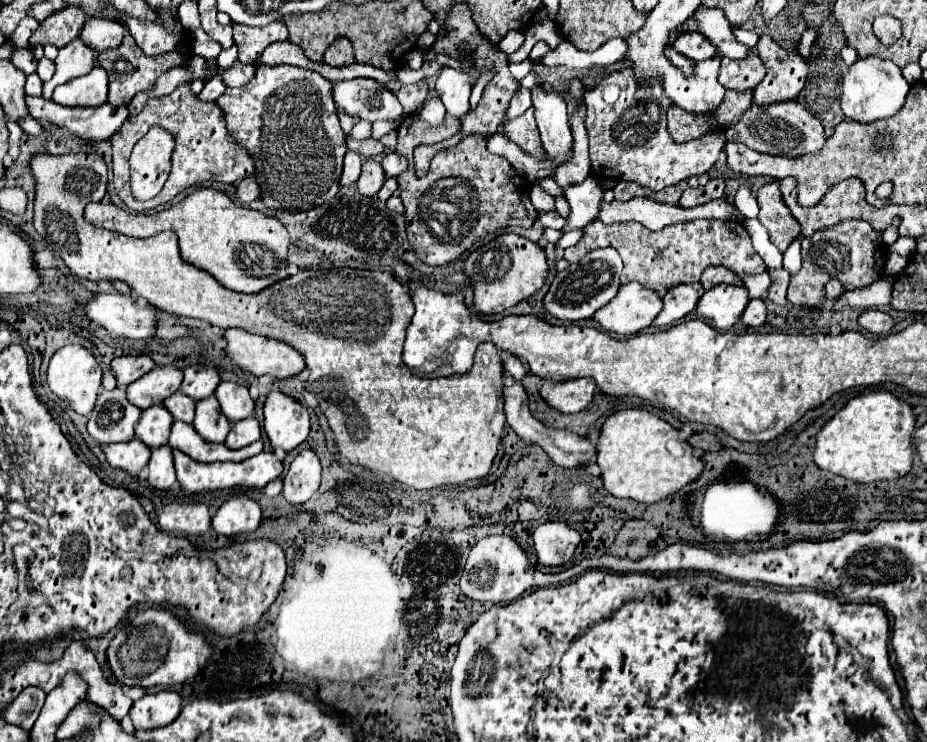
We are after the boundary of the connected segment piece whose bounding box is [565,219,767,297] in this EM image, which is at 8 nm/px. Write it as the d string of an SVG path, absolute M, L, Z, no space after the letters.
M597 219L585 227L585 235L575 247L565 249L565 259L569 263L577 263L581 257L585 257L585 253L591 253L601 247L609 247L609 245L617 249L625 265L621 283L639 281L641 285L657 291L659 297L663 297L675 285L699 281L701 273L711 265L723 265L723 267L729 267L733 273L747 273L747 275L757 275L767 269L763 259L755 253L751 245L749 233L743 233L743 235L733 233L729 223L717 221L717 219L677 223L657 233L645 229L635 221L603 225Z

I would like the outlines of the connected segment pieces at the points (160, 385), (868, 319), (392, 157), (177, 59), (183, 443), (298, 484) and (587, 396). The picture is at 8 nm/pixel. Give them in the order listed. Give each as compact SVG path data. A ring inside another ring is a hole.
M175 365L155 367L151 373L147 373L147 377L141 377L127 387L127 399L139 409L147 409L157 403L163 403L169 395L179 391L181 381L183 371Z
M867 309L861 317L859 317L859 325L863 329L867 329L869 333L875 333L875 335L885 335L891 331L893 327L893 319L889 313L885 311L875 311L875 309Z
M387 151L381 159L381 165L387 177L397 177L399 173L403 173L403 169L407 169L407 159L403 155L397 155L395 151Z
M125 33L125 39L123 43L117 47L117 49L109 49L109 51L101 51L99 57L97 57L99 65L105 67L105 71L109 73L109 103L119 107L119 105L129 105L129 101L133 99L135 93L139 91L147 91L153 87L155 79L165 73L167 69L171 67L177 67L177 65L183 65L185 57L179 53L179 51L173 51L173 53L165 53L165 55L159 55L159 57L145 57L145 53L135 45L133 37L129 33ZM117 61L125 61L127 65L117 65Z
M175 421L171 427L171 437L169 437L169 445L173 449L183 451L185 455L189 455L195 461L201 463L215 463L215 461L243 461L249 459L257 453L263 451L263 441L255 441L247 447L241 447L237 451L227 449L227 445L223 443L209 443L203 441L199 437L199 433L195 433L193 425L183 423L183 421Z
M303 449L291 463L289 473L283 479L283 497L291 503L305 503L319 489L321 483L321 463L311 449Z
M571 379L563 383L553 383L545 381L539 389L541 399L555 411L571 415L583 411L593 395L595 395L595 381L591 379Z

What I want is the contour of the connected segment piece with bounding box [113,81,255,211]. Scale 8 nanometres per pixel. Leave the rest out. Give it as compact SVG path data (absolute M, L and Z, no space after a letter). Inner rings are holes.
M191 81L181 83L173 93L163 95L163 97L153 97L147 101L145 109L139 115L129 115L123 123L123 127L113 135L113 181L117 195L121 201L133 209L133 211L149 211L155 209L161 203L171 201L175 195L181 191L195 187L205 181L219 181L219 183L237 183L245 177L249 177L255 171L253 157L243 149L227 131L223 111L219 109L217 103L207 103L199 99L191 91ZM153 125L161 125L167 131L171 131L177 137L175 153L173 153L173 169L171 175L163 187L163 191L149 201L137 201L131 195L131 185L129 185L129 153L127 149L133 149L133 143L137 143Z

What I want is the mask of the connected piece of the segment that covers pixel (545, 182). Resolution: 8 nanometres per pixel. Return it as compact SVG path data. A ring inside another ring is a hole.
M552 177L541 179L537 181L537 184L541 185L541 187L553 197L564 195L564 190L558 186Z

